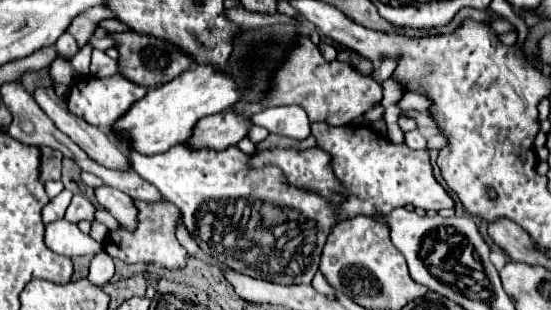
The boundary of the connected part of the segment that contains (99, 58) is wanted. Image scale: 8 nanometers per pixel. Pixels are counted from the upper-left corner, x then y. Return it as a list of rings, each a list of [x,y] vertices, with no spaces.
[[[93,48],[90,62],[90,75],[105,78],[119,73],[119,67],[116,60],[107,56],[104,52]]]

